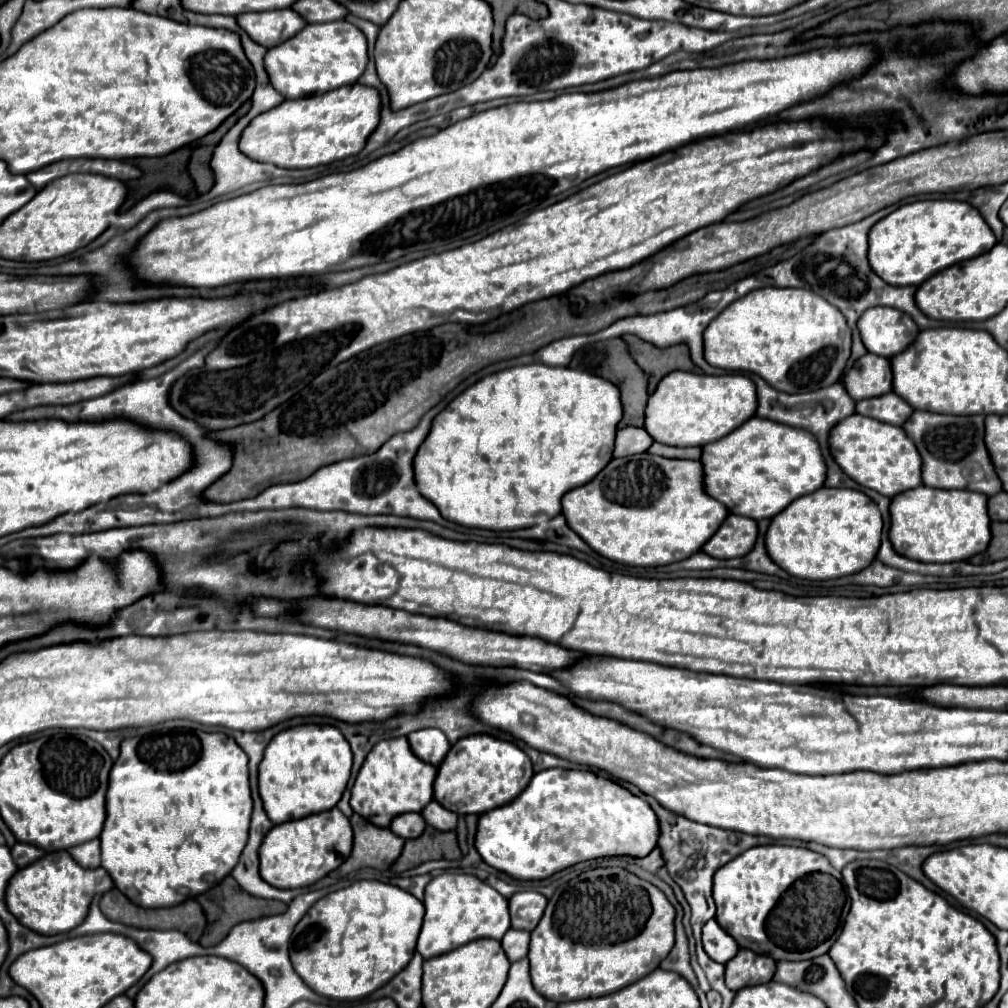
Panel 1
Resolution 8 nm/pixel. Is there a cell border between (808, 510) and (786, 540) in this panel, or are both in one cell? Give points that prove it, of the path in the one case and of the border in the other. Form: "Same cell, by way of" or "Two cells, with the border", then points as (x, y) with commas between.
Same cell, by way of (799, 506), (788, 514)

